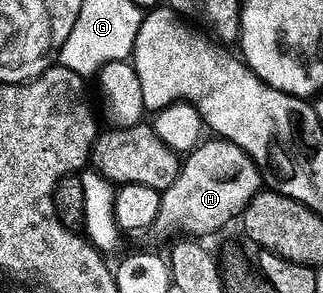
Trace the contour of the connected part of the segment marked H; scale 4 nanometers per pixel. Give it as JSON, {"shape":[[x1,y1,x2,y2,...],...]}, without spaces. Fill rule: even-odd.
{"shape":[[214,137,209,140,205,140,185,158,181,175,177,177,176,183,163,190,159,215,144,235,148,244,166,241,180,232,183,232,183,236,192,239,206,239,204,237,222,230,232,219,237,220,244,214,248,203,263,190,264,182,261,170,242,148,236,147,231,141,224,141,221,138]]}

